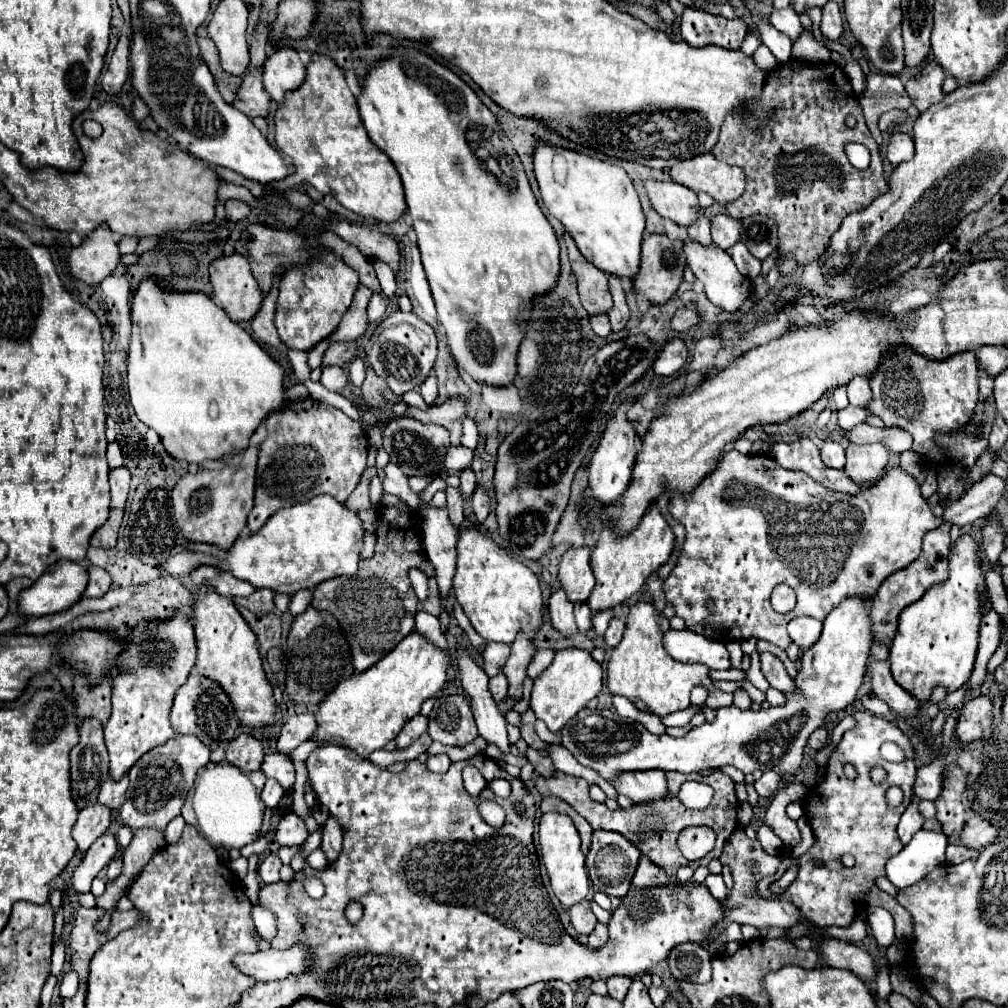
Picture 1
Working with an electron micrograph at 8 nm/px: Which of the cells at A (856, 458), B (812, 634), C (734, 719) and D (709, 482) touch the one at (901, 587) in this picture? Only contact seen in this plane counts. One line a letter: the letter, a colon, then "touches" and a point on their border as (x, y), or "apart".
A: apart
B: apart
C: touches (872, 619)
D: touches (916, 557)

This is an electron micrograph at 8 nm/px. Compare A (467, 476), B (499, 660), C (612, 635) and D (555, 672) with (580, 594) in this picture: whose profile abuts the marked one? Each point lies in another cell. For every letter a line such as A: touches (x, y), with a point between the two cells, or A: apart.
A: apart
B: apart
C: apart
D: apart

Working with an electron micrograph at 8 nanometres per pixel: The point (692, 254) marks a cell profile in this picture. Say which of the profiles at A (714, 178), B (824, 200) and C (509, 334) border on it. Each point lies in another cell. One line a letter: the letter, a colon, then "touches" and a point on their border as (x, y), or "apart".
A: apart
B: apart
C: apart

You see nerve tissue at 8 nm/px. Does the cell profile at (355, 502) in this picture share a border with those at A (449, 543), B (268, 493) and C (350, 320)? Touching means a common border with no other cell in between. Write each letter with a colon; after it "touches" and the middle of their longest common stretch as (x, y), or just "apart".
A: apart
B: touches (356, 485)
C: apart

